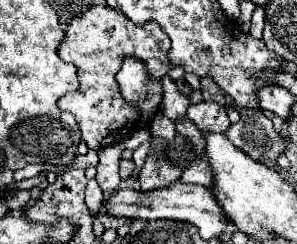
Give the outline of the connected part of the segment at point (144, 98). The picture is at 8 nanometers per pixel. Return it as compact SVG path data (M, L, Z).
M124 59L120 73L116 75L120 91L128 103L134 103L140 109L142 119L150 119L162 101L162 83L146 75L146 67L138 59Z

